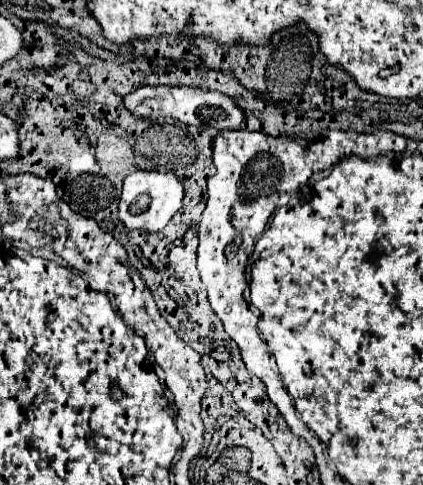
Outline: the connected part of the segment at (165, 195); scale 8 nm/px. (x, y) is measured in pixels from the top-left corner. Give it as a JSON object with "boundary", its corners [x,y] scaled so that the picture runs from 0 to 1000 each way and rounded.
{"boundary":[[[319,353],[291,373],[291,402],[281,414],[281,452],[296,472],[343,472],[381,476],[404,456],[404,447],[428,431],[433,381],[409,357],[371,353]]]}

